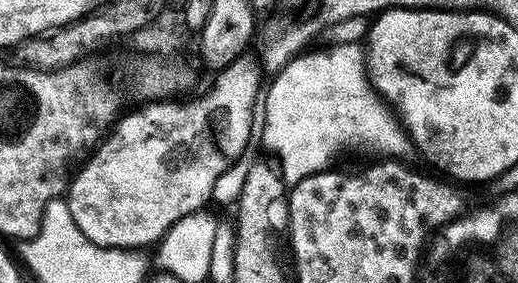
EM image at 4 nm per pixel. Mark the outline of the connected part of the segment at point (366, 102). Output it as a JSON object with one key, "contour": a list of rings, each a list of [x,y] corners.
{"contour":[[[337,42],[334,44],[324,45],[324,50],[308,49],[306,52],[299,53],[295,57],[290,58],[286,64],[279,69],[278,74],[270,79],[271,87],[266,87],[265,93],[261,98],[261,122],[263,118],[263,146],[268,150],[274,161],[277,163],[279,173],[282,174],[284,182],[288,187],[297,185],[301,180],[305,180],[305,176],[313,176],[319,174],[323,170],[328,169],[332,165],[331,162],[339,153],[342,152],[346,146],[356,146],[359,150],[368,150],[371,156],[378,156],[383,160],[403,160],[408,156],[407,153],[412,153],[413,147],[411,138],[407,135],[406,130],[403,128],[402,122],[399,121],[394,110],[387,105],[386,102],[380,98],[379,93],[371,86],[371,81],[367,78],[367,59],[365,57],[365,50],[360,43],[357,42]]]}

